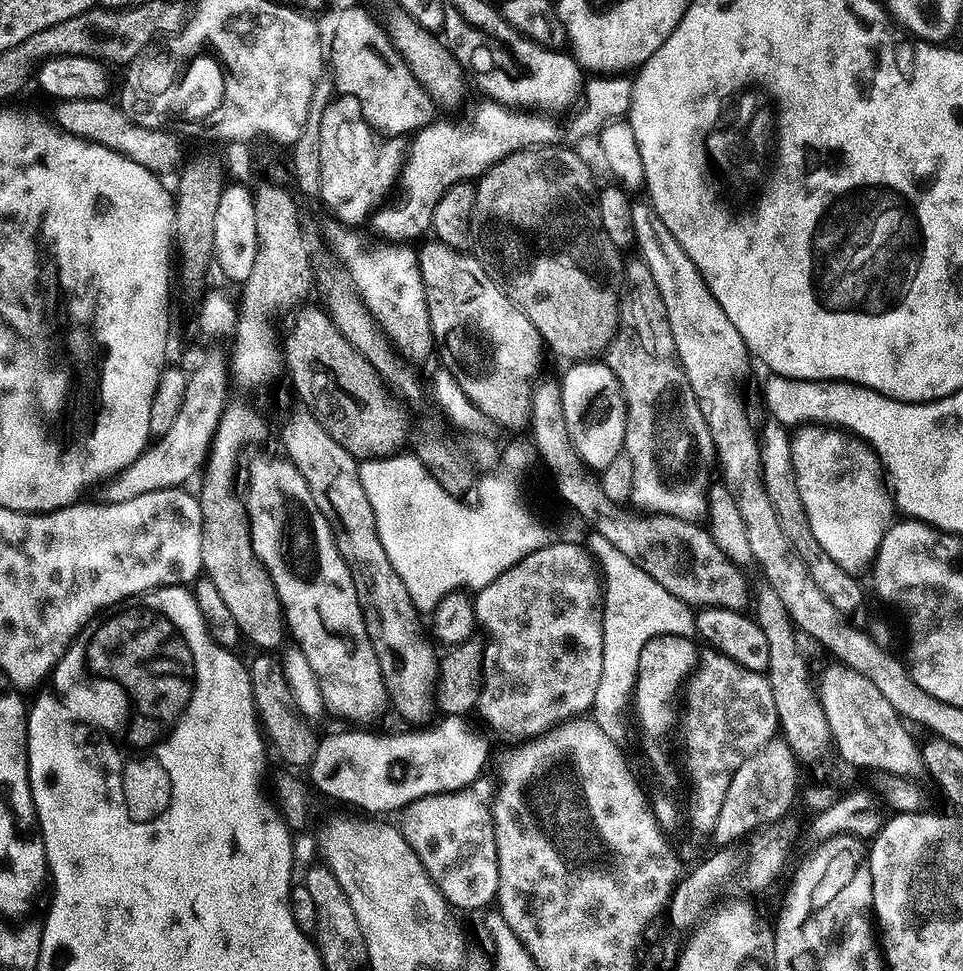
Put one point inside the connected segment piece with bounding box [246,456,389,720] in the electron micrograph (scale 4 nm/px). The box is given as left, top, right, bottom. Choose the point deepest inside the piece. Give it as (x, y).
(291, 537)

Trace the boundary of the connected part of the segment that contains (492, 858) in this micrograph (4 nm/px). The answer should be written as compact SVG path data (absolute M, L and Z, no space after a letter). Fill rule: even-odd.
M476 779L467 788L459 792L424 797L403 807L404 821L398 824L399 831L404 833L408 844L422 862L422 866L431 877L440 877L439 887L448 893L460 910L466 908L484 908L495 901L498 890L498 854L496 853L496 827L493 824L494 792L483 784L483 779ZM460 868L460 880L452 880Z

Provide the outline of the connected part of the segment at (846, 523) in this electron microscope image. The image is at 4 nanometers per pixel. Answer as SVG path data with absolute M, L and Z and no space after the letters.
M811 423L795 429L792 465L806 518L810 518L810 530L814 530L814 538L822 542L822 550L847 572L860 574L864 567L865 571L875 561L882 538L894 523L894 501L880 459L863 440L832 426Z

